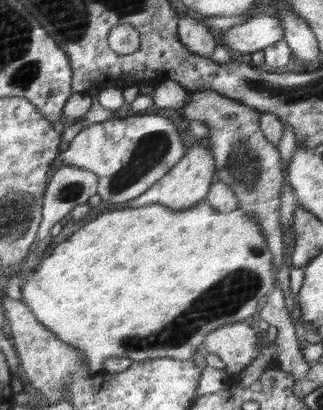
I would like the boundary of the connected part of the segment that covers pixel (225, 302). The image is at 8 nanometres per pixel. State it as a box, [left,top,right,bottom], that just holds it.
[21,200,275,374]

